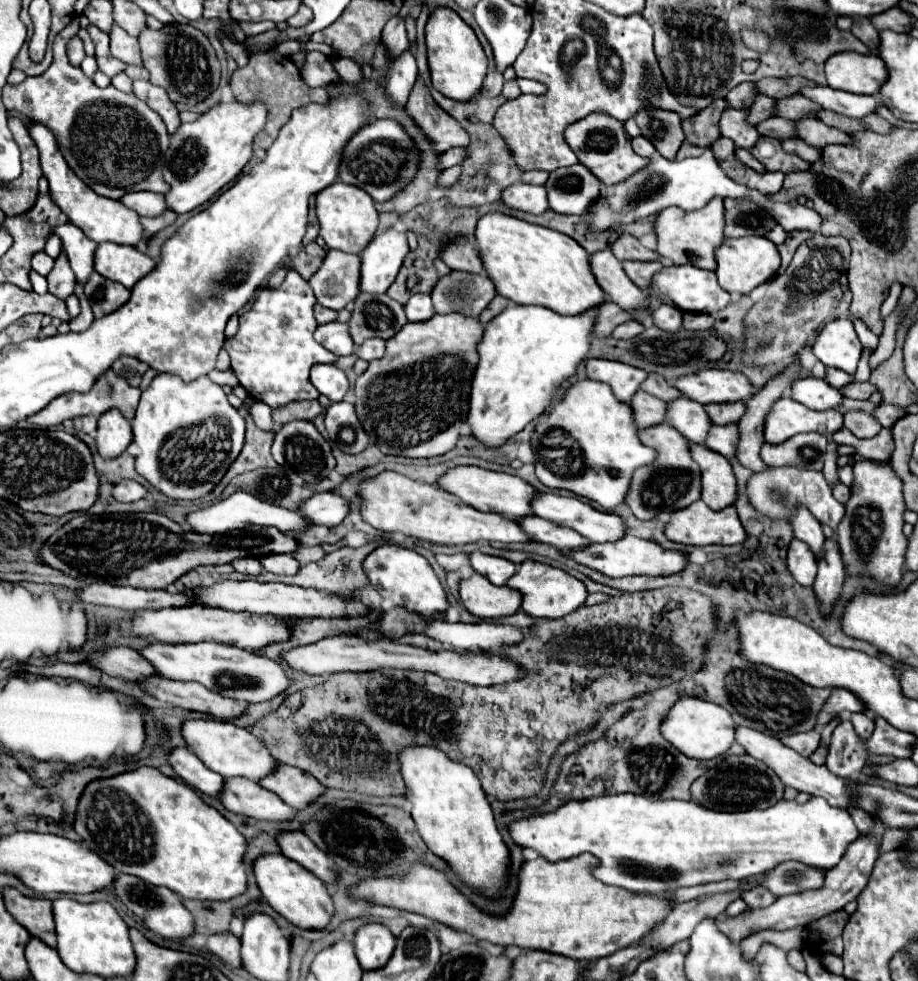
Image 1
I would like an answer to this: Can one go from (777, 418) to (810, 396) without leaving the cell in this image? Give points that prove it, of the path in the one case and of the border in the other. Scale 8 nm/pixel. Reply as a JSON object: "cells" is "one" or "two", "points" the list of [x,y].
{"cells":"two","points":[[788,395],[797,400],[797,402],[804,404],[805,406],[807,406],[807,408],[810,408],[811,410],[823,411],[836,408]]}

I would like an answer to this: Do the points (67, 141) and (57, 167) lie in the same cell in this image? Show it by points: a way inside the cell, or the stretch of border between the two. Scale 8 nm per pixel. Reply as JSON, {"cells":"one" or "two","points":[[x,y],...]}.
{"cells":"two","points":[[34,123],[46,126],[50,133],[53,133],[65,162],[87,186],[90,186],[101,196],[120,200]]}

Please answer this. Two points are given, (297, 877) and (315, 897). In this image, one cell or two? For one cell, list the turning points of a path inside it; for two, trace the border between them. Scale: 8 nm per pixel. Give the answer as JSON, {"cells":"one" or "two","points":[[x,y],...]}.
{"cells":"one","points":[[306,888]]}

